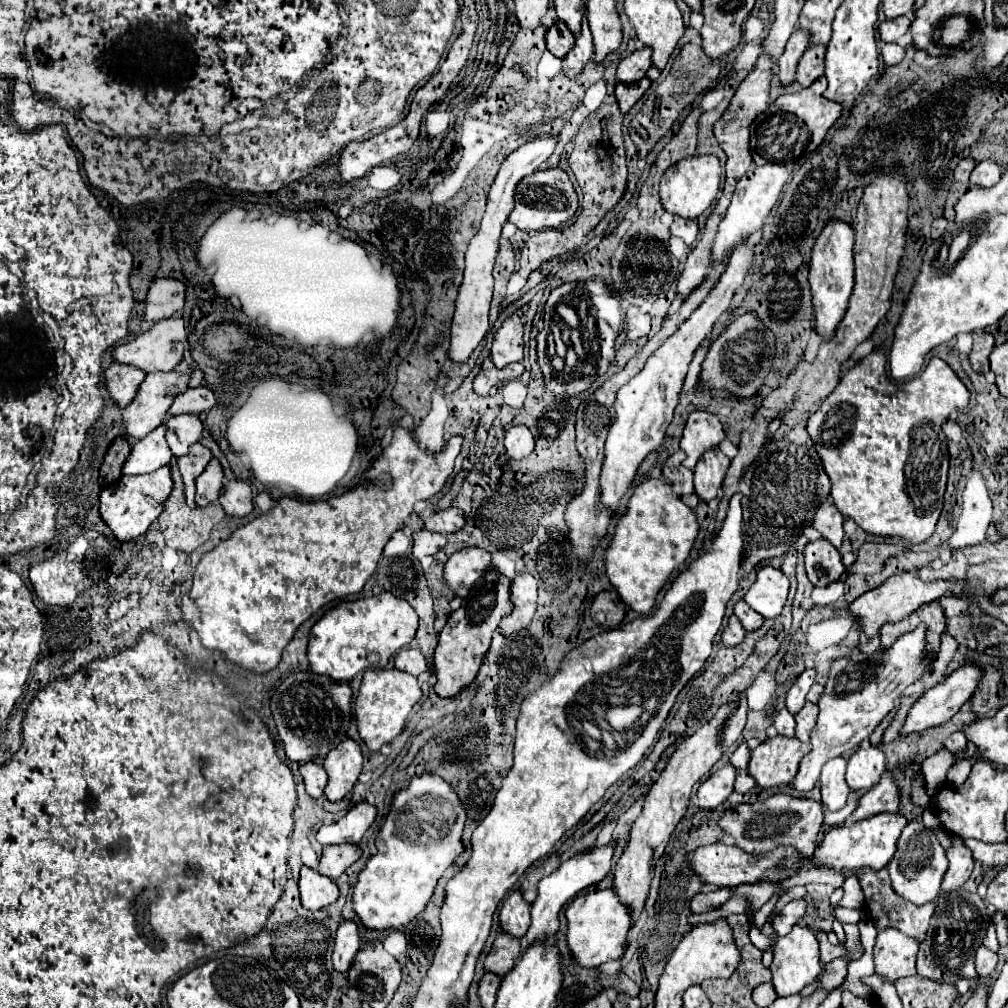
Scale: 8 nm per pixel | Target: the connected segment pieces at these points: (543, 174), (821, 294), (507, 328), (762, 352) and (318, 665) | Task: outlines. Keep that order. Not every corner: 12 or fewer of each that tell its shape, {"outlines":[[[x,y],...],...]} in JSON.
{"outlines":[[[560,167],[516,185],[510,221],[522,231],[560,227],[578,209]],[[830,219],[814,241],[816,331],[830,339],[854,289],[854,227]],[[510,315],[494,333],[490,359],[498,369],[522,361],[524,325]],[[754,313],[734,319],[702,363],[704,387],[752,397],[776,353]],[[382,591],[344,601],[310,629],[308,663],[350,683],[386,667],[418,629]]]}

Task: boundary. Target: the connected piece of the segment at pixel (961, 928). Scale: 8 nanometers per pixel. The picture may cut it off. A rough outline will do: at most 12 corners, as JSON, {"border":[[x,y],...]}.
{"border":[[968,889],[940,891],[918,975],[976,977],[992,919]]}

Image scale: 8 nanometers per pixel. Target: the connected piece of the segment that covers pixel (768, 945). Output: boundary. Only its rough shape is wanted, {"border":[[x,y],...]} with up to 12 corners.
{"border":[[750,923],[750,941],[760,951],[772,949],[774,941]]}

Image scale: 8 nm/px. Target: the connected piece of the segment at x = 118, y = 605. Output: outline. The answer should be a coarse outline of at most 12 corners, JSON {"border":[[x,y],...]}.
{"border":[[138,593],[114,601],[108,607],[108,617],[120,619],[128,609],[138,605]]}

